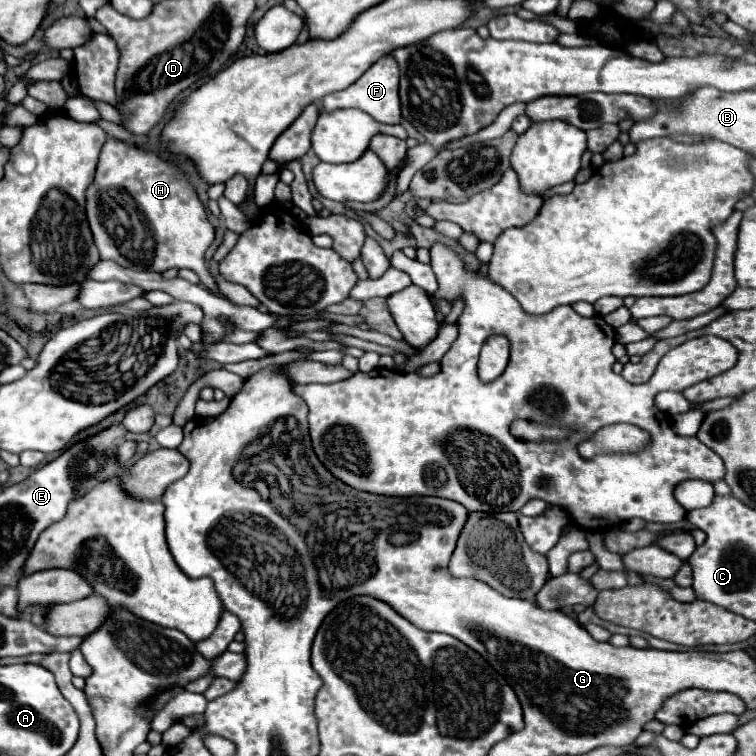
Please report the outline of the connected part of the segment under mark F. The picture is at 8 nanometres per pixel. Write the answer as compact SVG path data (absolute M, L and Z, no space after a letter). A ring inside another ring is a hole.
M386 54L378 62L374 62L352 86L348 86L346 90L332 92L332 94L324 96L324 100L322 100L324 110L358 108L358 110L370 114L376 122L400 124L402 116L400 116L400 98L398 98L398 78L400 78L400 70L398 70L396 58L392 54Z

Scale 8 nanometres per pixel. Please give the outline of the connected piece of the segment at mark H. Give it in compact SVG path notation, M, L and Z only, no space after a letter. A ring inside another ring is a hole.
M114 138L106 140L96 178L92 188L88 188L86 216L102 260L112 260L128 268L148 268L152 272L190 268L198 274L202 286L218 292L218 284L204 262L204 252L214 242L214 226L208 220L208 212L188 180L156 154ZM98 224L104 226L108 240L98 240Z

